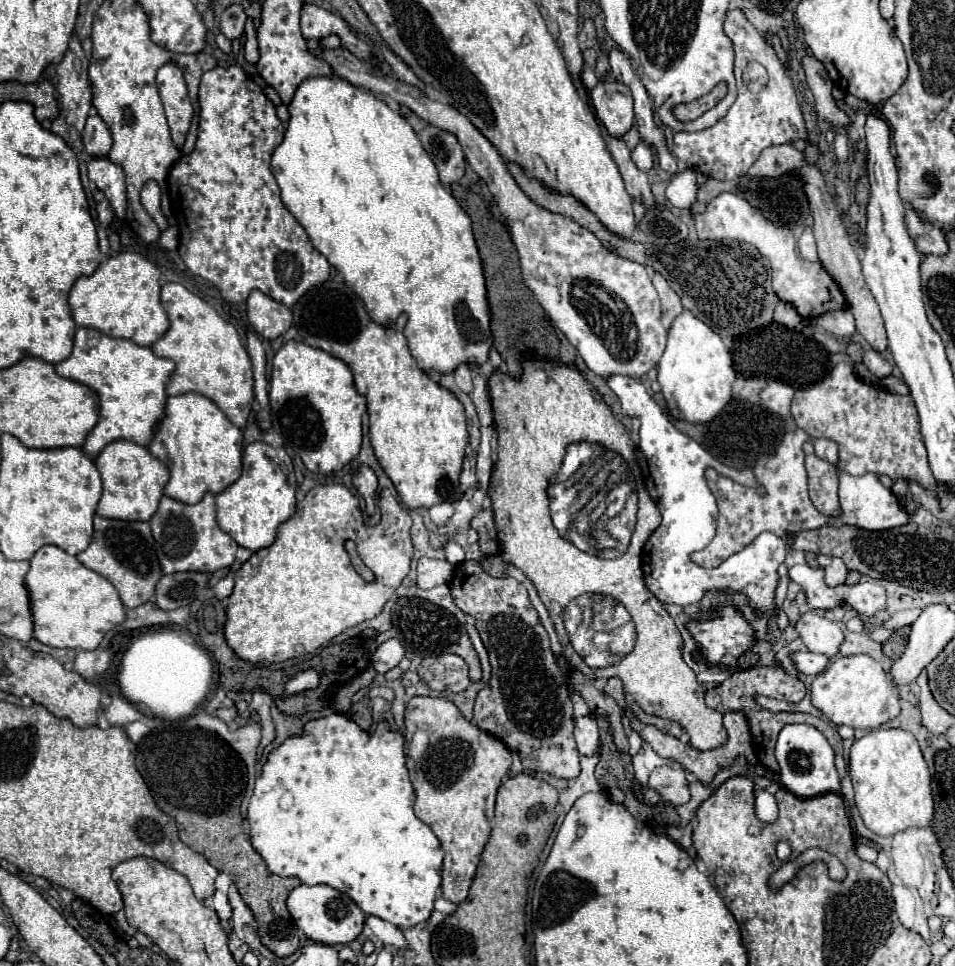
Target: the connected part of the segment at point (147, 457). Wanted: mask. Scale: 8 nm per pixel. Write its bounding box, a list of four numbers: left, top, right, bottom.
[95,441,167,521]

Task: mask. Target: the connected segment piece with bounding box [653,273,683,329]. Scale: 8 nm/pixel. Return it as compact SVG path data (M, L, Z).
M655 273L653 275L653 285L661 297L661 305L663 305L663 325L669 329L673 319L683 311L681 307L681 299L677 297L677 293L669 287L669 283L663 279L663 275Z

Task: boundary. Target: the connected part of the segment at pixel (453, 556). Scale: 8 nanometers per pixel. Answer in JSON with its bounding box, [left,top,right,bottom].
[445,543,465,565]

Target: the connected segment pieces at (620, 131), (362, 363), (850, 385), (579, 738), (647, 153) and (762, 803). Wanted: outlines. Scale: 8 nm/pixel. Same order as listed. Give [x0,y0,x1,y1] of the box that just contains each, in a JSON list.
[[591,81,633,137],[293,279,469,509],[791,363,935,487],[575,715,599,755],[631,141,653,171],[755,791,777,823]]

